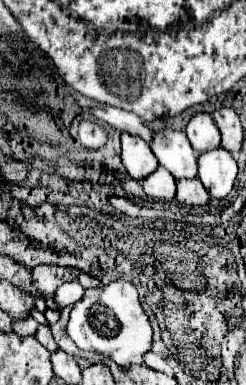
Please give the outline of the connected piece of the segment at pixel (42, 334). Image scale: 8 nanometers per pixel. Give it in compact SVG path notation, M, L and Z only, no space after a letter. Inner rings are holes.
M39 325L39 329L37 329L37 339L39 339L51 353L53 353L53 351L59 351L59 347L57 347L57 343L55 343L55 339L53 339L49 327Z

